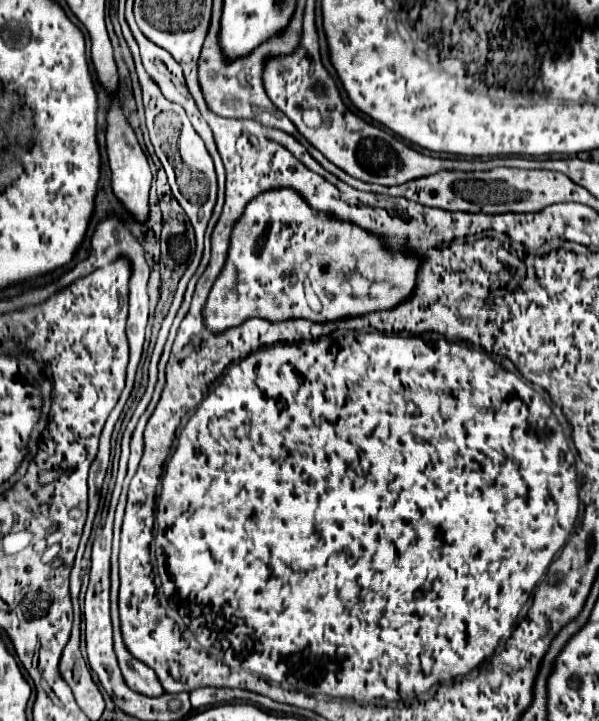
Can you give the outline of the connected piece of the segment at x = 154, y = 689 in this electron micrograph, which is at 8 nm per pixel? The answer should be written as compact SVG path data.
M116 616L116 624L112 624L112 626L114 626L114 652L118 656L118 664L120 664L126 684L144 696L164 694L154 670L150 670L146 664L142 664L128 652L128 648L122 640L122 632L120 632L120 616Z

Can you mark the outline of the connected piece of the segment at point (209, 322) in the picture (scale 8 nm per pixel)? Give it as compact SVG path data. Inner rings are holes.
M272 188L272 192L262 192L256 200L250 200L244 216L240 216L232 226L228 260L204 302L204 328L208 328L208 332L226 332L228 328L244 324L250 316L262 316L262 320L272 322L304 318L314 324L344 320L344 316L366 316L368 312L394 308L408 300L408 296L412 296L412 288L416 288L416 268L420 268L420 260L416 260L412 252L388 252L388 248L384 248L384 236L364 232L362 228L356 228L356 224L348 224L346 220L336 220L336 216L308 208L304 198L298 196L298 192L292 192L292 188ZM352 270L372 280L368 298L354 296L348 282ZM306 286L312 286L312 292L318 296L322 304L320 312L308 306Z

